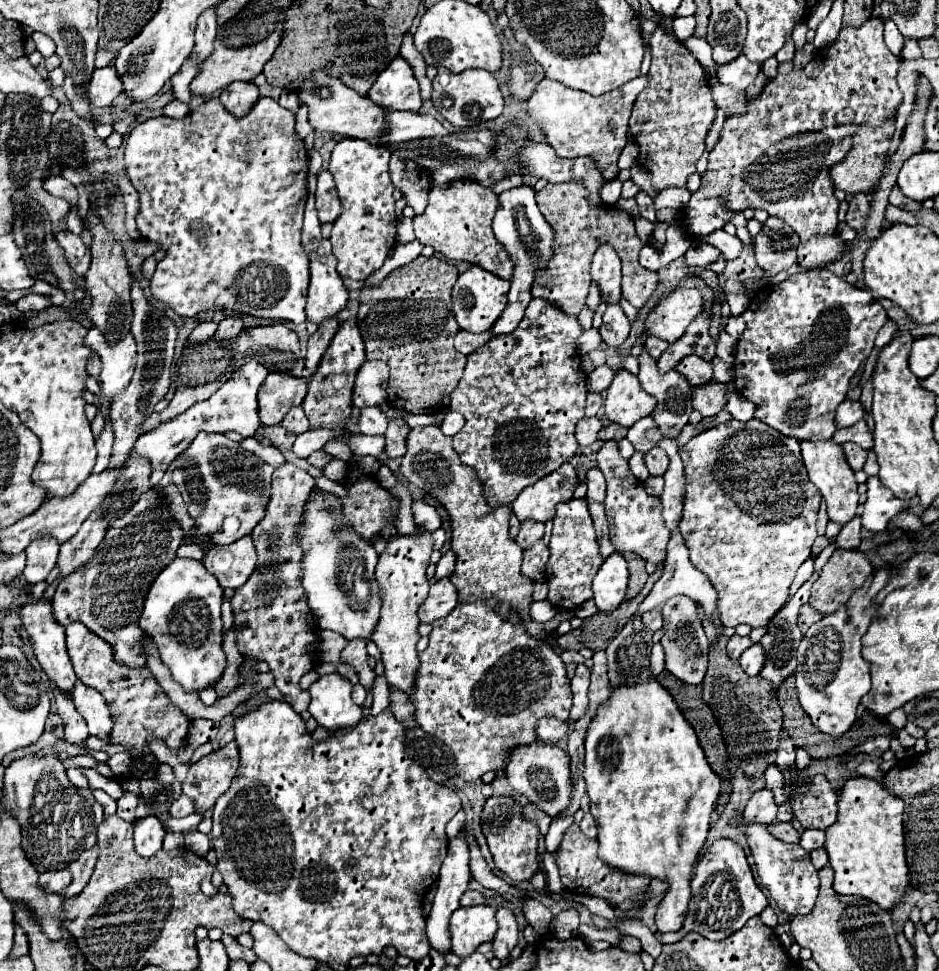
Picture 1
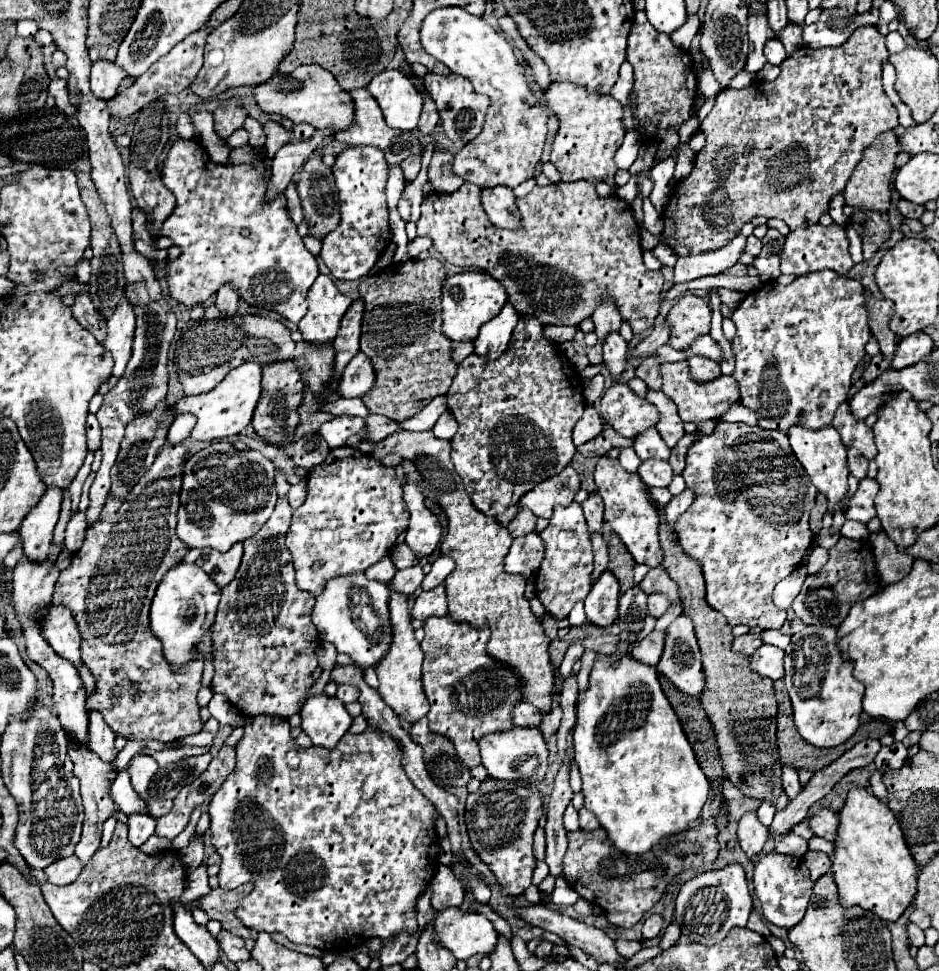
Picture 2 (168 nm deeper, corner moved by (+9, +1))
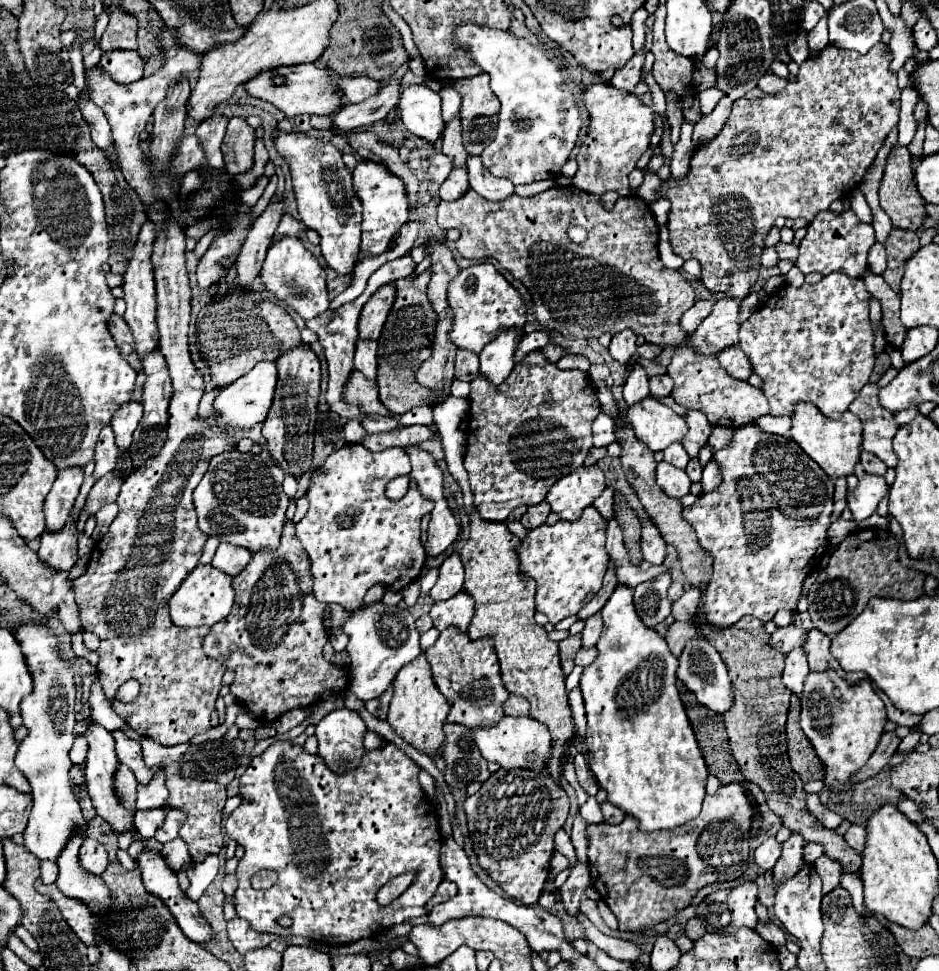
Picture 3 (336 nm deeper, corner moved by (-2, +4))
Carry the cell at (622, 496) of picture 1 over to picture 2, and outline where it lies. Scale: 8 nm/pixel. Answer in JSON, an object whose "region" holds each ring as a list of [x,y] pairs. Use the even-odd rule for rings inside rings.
{"region":[[[600,456],[594,470],[594,480],[604,500],[604,524],[608,524],[620,536],[620,540],[624,542],[624,546],[630,550],[630,554],[638,564],[646,564],[650,568],[660,566],[664,560],[664,552],[658,536],[660,510],[648,498],[646,484],[640,480],[640,476],[626,472],[618,460]]]}

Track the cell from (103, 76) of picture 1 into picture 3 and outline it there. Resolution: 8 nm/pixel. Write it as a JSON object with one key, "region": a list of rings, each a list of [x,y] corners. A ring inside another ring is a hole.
{"region":[[[111,51],[101,57],[101,67],[111,73],[117,83],[131,83],[143,77],[143,59],[137,51]]]}

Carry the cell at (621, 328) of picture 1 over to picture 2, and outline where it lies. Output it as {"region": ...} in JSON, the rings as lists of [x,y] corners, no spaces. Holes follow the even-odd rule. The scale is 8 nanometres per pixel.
{"region":[[[612,330],[610,334],[604,336],[602,350],[604,350],[604,362],[606,362],[608,370],[610,370],[610,374],[612,374],[614,378],[620,376],[620,372],[626,368],[624,354],[628,352],[628,342],[620,336],[620,332]]]}

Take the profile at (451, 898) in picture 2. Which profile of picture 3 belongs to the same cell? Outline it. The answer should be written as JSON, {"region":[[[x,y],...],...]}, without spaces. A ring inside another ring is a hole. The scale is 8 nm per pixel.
{"region":[[[443,879],[443,881],[441,881],[441,885],[439,885],[439,889],[435,891],[435,895],[427,901],[427,913],[431,913],[431,909],[433,909],[435,905],[449,901],[453,895],[457,895],[457,887],[455,887],[455,883],[451,883],[451,881]]]}

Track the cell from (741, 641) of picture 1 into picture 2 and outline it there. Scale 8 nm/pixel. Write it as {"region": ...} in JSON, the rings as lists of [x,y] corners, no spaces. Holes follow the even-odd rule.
{"region":[[[748,632],[748,634],[742,634],[742,636],[736,636],[736,638],[734,638],[734,642],[732,642],[732,650],[750,656],[752,650],[756,650],[756,646],[760,646],[760,644],[762,644],[760,636]]]}

